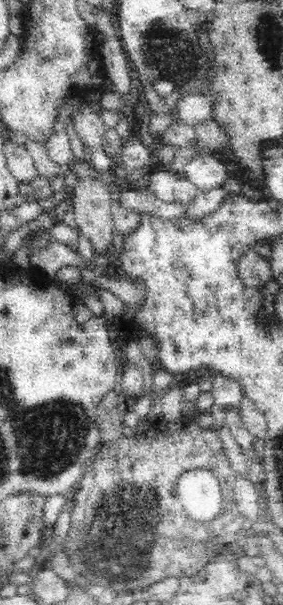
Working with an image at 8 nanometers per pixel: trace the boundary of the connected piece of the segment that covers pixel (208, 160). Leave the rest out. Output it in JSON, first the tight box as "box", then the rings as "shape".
{"box":[182,153,230,192],"shape":[[[211,153],[197,156],[191,164],[184,167],[182,175],[189,179],[197,190],[203,192],[221,187],[230,177],[225,164]]]}

